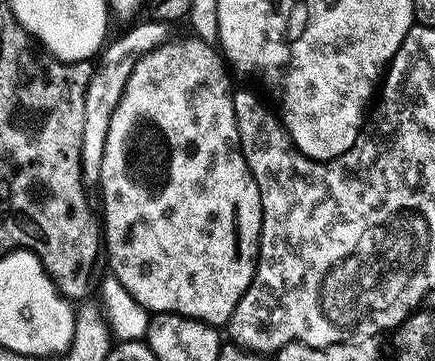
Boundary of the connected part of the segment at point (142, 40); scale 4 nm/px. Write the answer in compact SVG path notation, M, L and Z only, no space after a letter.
M145 18L142 24L127 29L118 40L110 39L100 53L93 69L93 77L89 79L87 94L83 98L82 177L100 177L103 146L107 146L107 126L111 126L111 114L115 114L115 106L119 106L119 98L123 98L127 78L131 78L131 70L135 70L135 62L139 62L139 58L143 58L161 44L170 42L169 31L171 31L170 25L161 20Z

